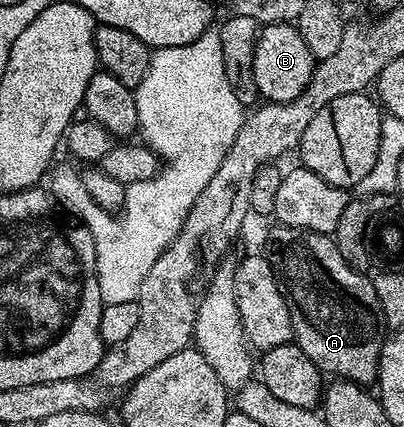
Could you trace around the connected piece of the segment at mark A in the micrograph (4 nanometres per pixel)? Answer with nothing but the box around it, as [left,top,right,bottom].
[265,225,387,388]

